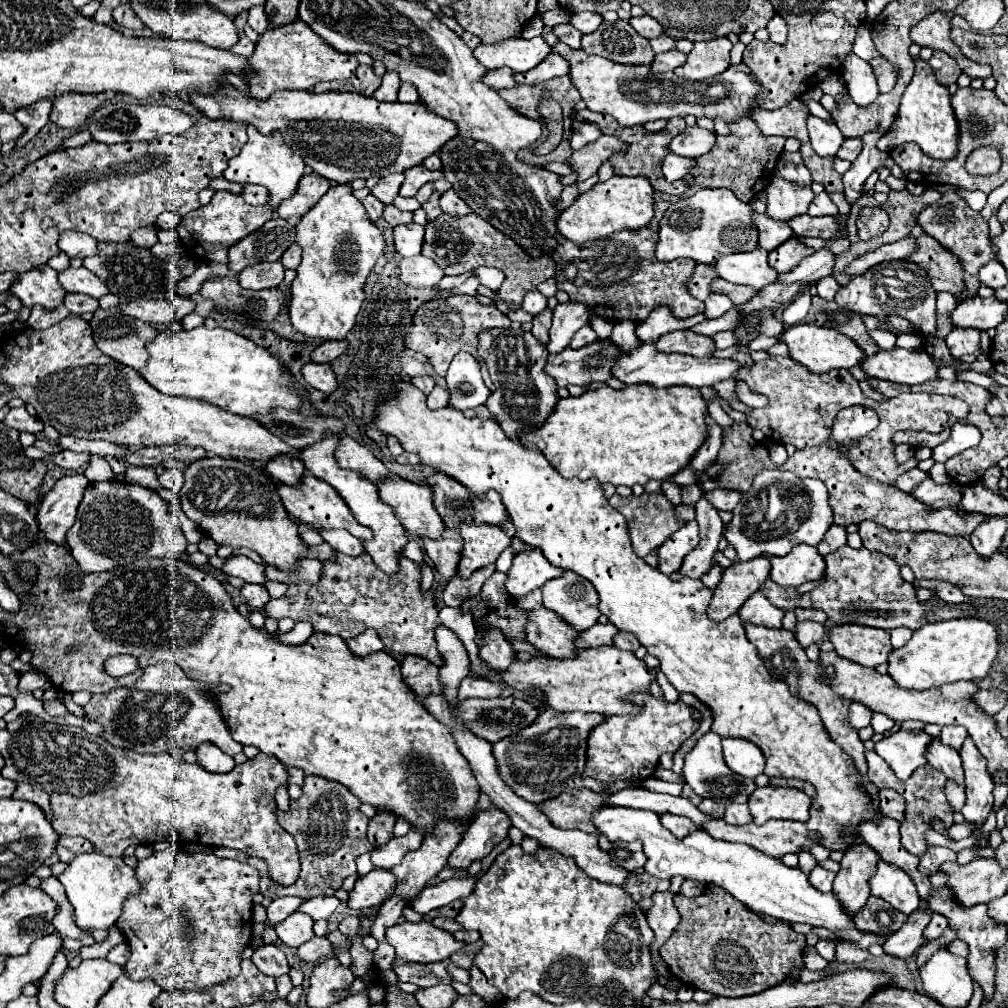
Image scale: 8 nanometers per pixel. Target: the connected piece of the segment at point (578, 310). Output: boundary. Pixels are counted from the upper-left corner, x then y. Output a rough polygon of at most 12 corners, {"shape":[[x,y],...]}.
{"shape":[[557,304],[549,328],[551,354],[569,346],[587,322],[585,304]]}

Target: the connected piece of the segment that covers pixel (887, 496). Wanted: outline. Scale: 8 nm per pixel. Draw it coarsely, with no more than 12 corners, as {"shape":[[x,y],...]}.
{"shape":[[801,448],[781,466],[827,486],[833,524],[969,536],[983,514],[931,512],[861,476],[841,450]]}

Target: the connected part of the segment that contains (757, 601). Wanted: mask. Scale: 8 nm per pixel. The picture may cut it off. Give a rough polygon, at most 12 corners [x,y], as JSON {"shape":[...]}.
{"shape":[[761,590],[741,606],[741,620],[781,628],[781,608]]}

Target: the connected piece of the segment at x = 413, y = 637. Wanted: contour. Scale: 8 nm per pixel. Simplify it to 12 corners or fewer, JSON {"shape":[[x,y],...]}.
{"shape":[[337,552],[317,584],[265,604],[343,640],[373,628],[389,652],[441,668],[433,592],[417,562],[385,576]]}

